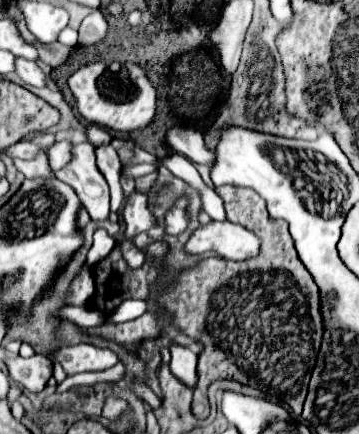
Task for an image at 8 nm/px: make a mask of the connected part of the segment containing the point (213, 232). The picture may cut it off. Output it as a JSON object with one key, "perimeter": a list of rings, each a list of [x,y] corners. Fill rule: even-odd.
{"perimeter":[[[211,222],[197,228],[185,244],[187,254],[215,250],[227,260],[247,260],[259,254],[261,240],[247,228],[233,222]]]}

